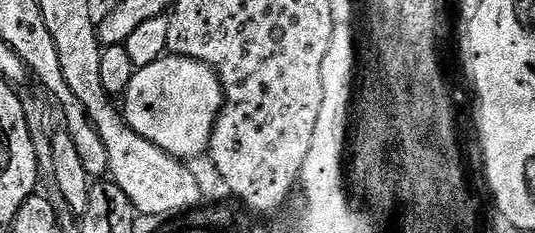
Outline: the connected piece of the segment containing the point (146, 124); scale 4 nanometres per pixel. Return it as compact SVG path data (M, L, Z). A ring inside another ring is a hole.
M163 55L156 63L134 70L124 94L124 116L148 143L156 143L173 157L191 159L209 150L222 99L222 81L211 65L191 57Z

